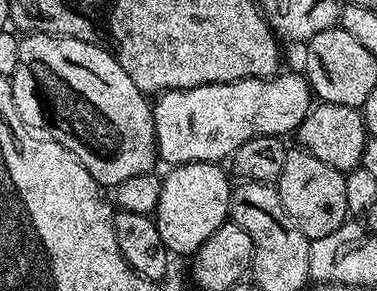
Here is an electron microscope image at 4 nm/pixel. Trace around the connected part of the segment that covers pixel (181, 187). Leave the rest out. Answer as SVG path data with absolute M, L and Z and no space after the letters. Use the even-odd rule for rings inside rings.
M194 161L193 164L177 164L167 169L168 176L162 179L162 196L154 219L162 242L166 242L169 253L185 258L191 257L229 219L228 207L232 197L233 185L228 184L228 176L219 163Z

